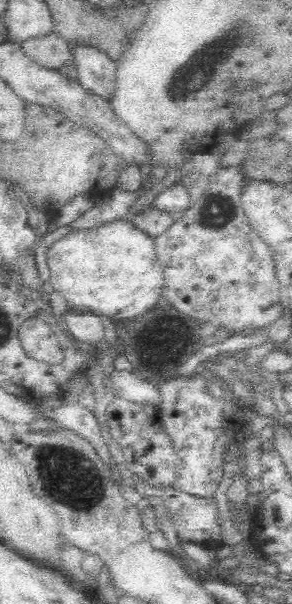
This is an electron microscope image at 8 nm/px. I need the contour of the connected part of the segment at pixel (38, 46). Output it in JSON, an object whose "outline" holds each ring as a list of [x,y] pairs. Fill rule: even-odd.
{"outline":[[[54,32],[21,45],[28,58],[50,70],[57,70],[72,58],[69,42]]]}

